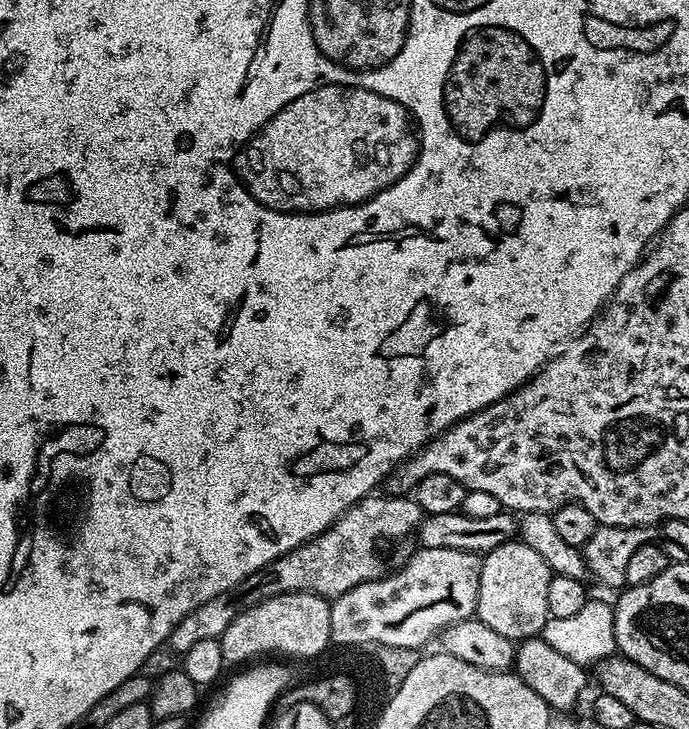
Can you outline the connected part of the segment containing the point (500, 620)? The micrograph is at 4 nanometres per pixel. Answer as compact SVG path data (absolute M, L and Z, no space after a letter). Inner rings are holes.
M519 539L490 550L480 566L480 593L476 603L476 616L490 630L502 634L507 640L519 642L539 637L550 617L546 610L546 589L554 575L550 566Z

